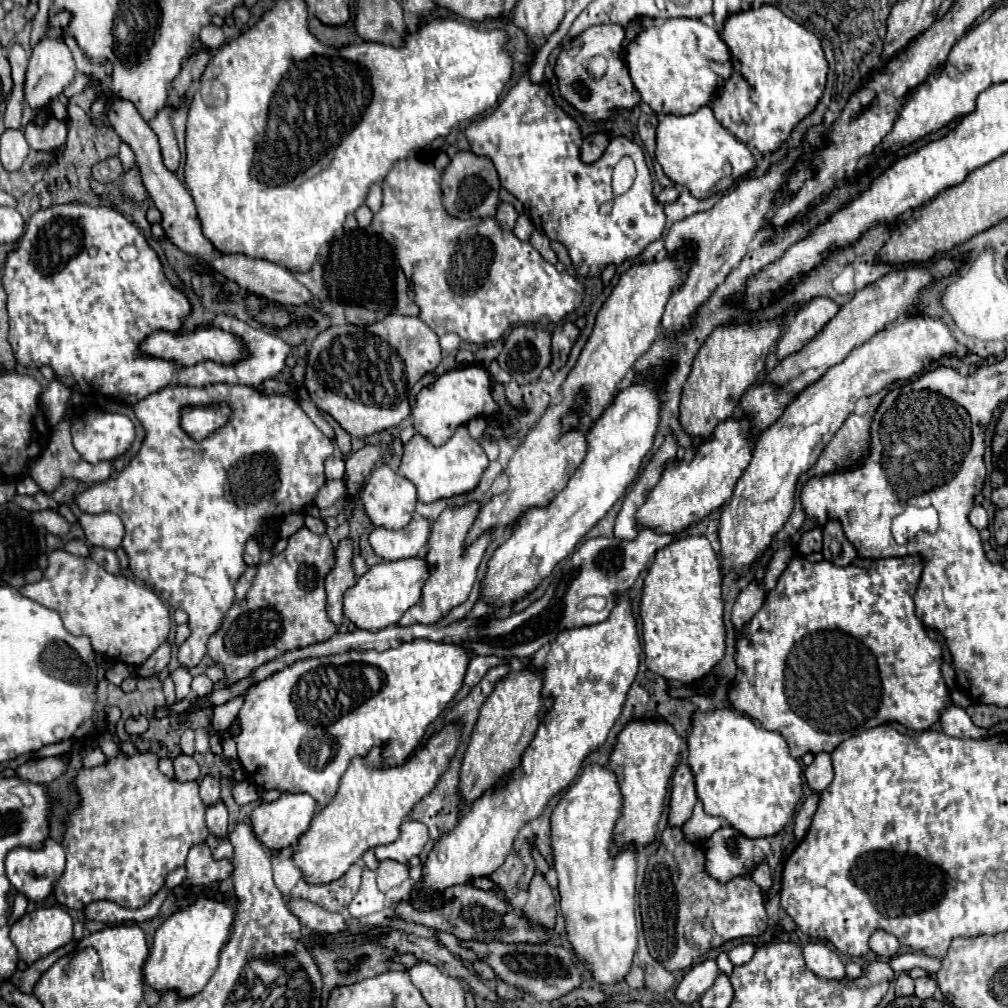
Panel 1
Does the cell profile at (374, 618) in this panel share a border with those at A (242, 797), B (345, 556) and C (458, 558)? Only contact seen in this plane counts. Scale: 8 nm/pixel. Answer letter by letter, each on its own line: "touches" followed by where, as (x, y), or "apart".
A: apart
B: touches (343, 600)
C: touches (421, 589)

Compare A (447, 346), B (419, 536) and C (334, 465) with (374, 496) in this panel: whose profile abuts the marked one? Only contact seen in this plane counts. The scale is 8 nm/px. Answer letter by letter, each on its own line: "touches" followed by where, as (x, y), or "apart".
A: apart
B: touches (394, 529)
C: apart

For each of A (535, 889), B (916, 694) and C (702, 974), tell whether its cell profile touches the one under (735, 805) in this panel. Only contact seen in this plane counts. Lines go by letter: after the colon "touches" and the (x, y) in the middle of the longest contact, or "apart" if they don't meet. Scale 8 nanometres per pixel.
A: apart
B: touches (766, 729)
C: apart

